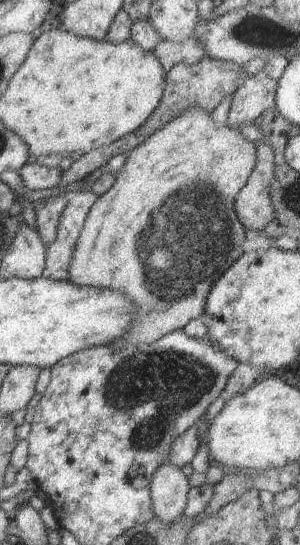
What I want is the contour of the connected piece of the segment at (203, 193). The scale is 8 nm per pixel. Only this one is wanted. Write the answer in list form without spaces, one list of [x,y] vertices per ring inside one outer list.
[[[198,108],[186,110],[175,120],[168,122],[163,128],[155,131],[144,143],[131,150],[126,163],[117,172],[115,184],[104,194],[101,195],[95,204],[89,209],[86,221],[80,232],[75,252],[69,265],[70,281],[79,286],[94,286],[116,291],[126,291],[136,305],[135,321],[122,341],[128,344],[149,344],[159,340],[163,335],[181,330],[191,320],[197,317],[205,318],[205,299],[208,292],[212,289],[215,281],[232,265],[243,253],[242,242],[246,239],[246,229],[238,219],[235,210],[235,199],[238,192],[250,177],[257,160],[257,147],[239,132],[225,124],[217,124],[210,118],[210,113]]]

